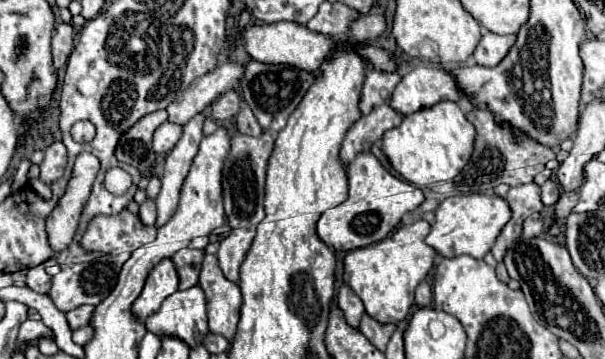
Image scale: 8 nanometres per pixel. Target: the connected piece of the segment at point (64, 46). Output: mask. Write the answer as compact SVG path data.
M59 23L55 27L55 35L53 35L53 65L55 69L63 69L67 65L67 59L73 51L73 25L71 23Z

